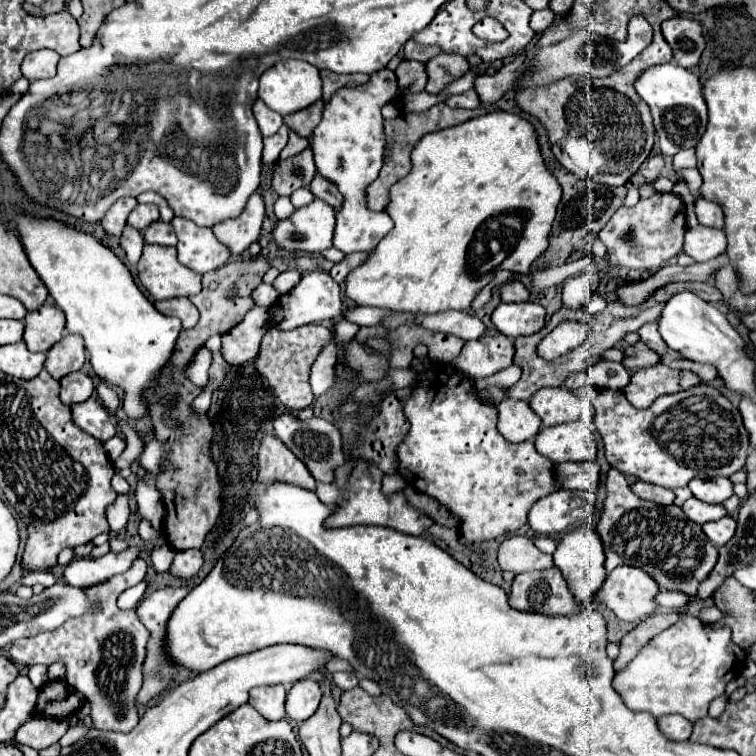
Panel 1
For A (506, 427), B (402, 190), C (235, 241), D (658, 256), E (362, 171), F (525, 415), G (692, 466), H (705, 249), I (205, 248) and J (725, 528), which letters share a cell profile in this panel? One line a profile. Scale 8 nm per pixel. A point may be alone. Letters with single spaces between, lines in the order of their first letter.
A F
B
C
D
E
G
H
I
J

